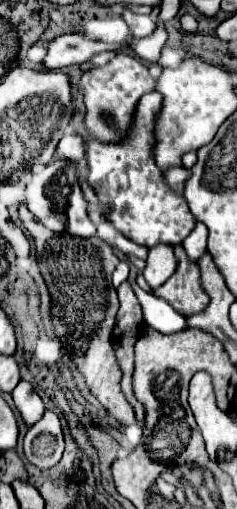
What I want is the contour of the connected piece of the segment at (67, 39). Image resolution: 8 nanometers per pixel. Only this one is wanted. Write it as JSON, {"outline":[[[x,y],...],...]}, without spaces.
{"outline":[[[71,33],[71,35],[61,35],[57,39],[51,41],[49,51],[43,59],[43,65],[47,69],[63,69],[69,65],[81,65],[87,63],[93,55],[107,51],[107,49],[121,49],[123,45],[109,45],[105,41],[95,41],[95,39],[87,39],[79,33]]]}

